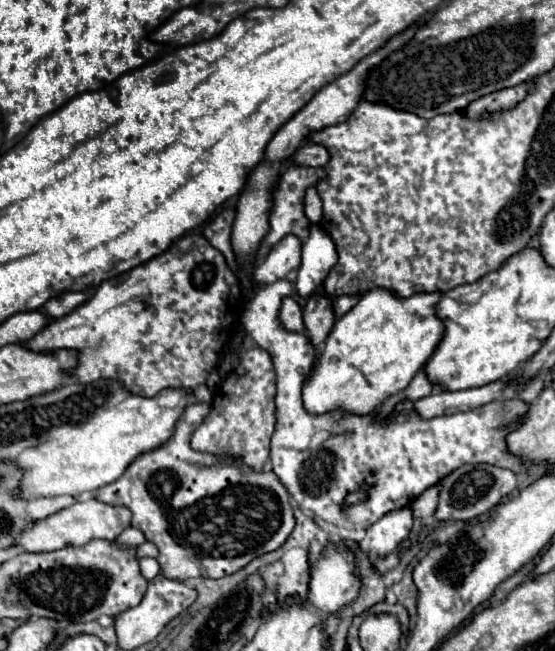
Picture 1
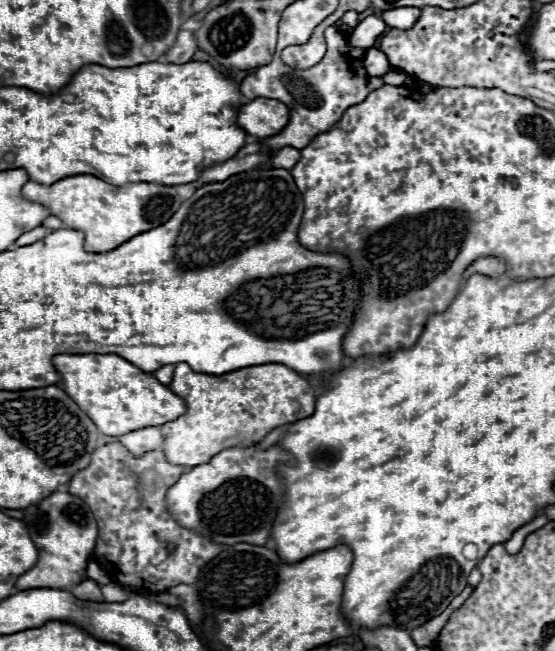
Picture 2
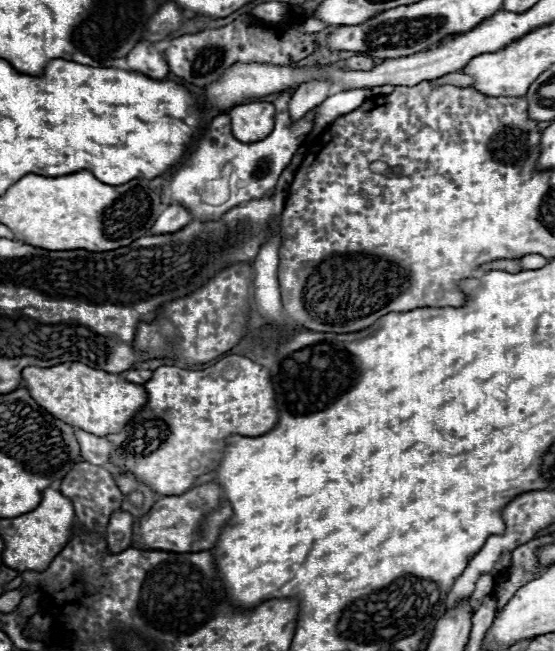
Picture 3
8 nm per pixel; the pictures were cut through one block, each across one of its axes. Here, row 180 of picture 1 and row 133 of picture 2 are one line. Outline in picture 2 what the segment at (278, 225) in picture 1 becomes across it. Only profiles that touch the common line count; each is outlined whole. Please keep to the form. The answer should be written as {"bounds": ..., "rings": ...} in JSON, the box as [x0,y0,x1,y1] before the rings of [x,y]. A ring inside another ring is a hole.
{"bounds":[240,26,370,156],"rings":[[[330,26],[326,30],[326,56],[320,60],[320,64],[312,66],[310,70],[292,70],[282,64],[280,50],[276,50],[274,60],[268,66],[256,68],[250,76],[244,78],[240,84],[240,92],[252,100],[252,98],[274,98],[288,106],[290,110],[290,122],[284,126],[284,130],[272,138],[260,140],[270,156],[276,154],[284,146],[292,148],[304,148],[316,134],[328,130],[340,116],[352,106],[360,104],[360,100],[366,100],[370,94],[368,90],[368,74],[362,66],[364,50],[348,46],[348,36],[344,36],[338,26]]]}

